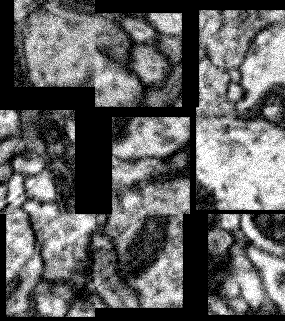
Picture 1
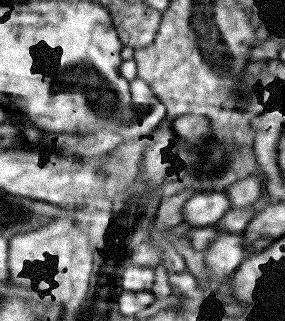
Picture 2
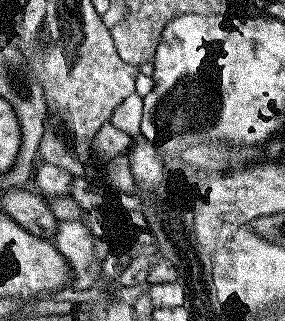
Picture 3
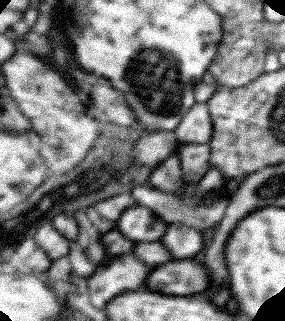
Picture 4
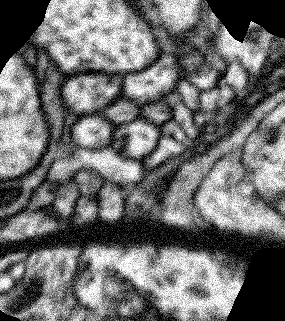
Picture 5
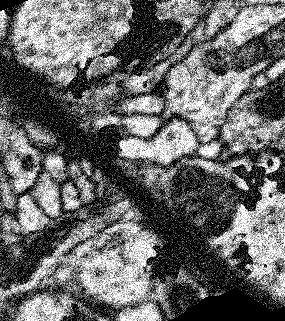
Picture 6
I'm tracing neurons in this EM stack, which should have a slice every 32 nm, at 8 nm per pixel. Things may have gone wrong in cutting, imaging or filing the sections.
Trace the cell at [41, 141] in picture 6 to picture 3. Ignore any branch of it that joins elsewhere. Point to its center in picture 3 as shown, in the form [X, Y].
[74, 240]

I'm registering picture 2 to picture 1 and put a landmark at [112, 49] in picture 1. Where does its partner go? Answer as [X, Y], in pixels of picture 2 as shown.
[266, 237]

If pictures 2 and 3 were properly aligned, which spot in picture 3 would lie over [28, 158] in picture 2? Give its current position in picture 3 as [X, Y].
[277, 173]

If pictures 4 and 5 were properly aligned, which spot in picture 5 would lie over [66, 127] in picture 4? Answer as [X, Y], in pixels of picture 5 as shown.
[232, 202]

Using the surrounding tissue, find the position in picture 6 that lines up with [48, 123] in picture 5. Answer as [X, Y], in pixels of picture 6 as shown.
[54, 82]

